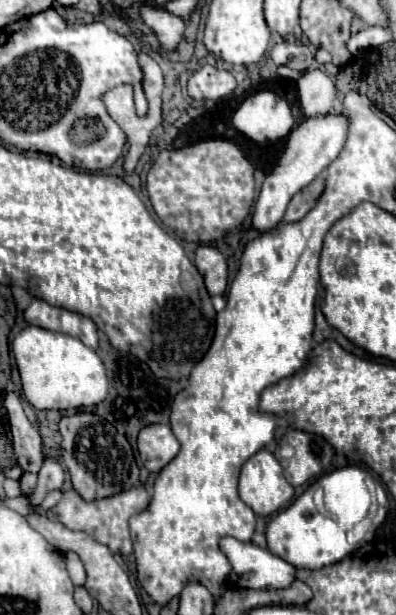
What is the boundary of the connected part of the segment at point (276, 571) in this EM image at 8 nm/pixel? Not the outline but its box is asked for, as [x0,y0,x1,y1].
[221,538,295,588]

